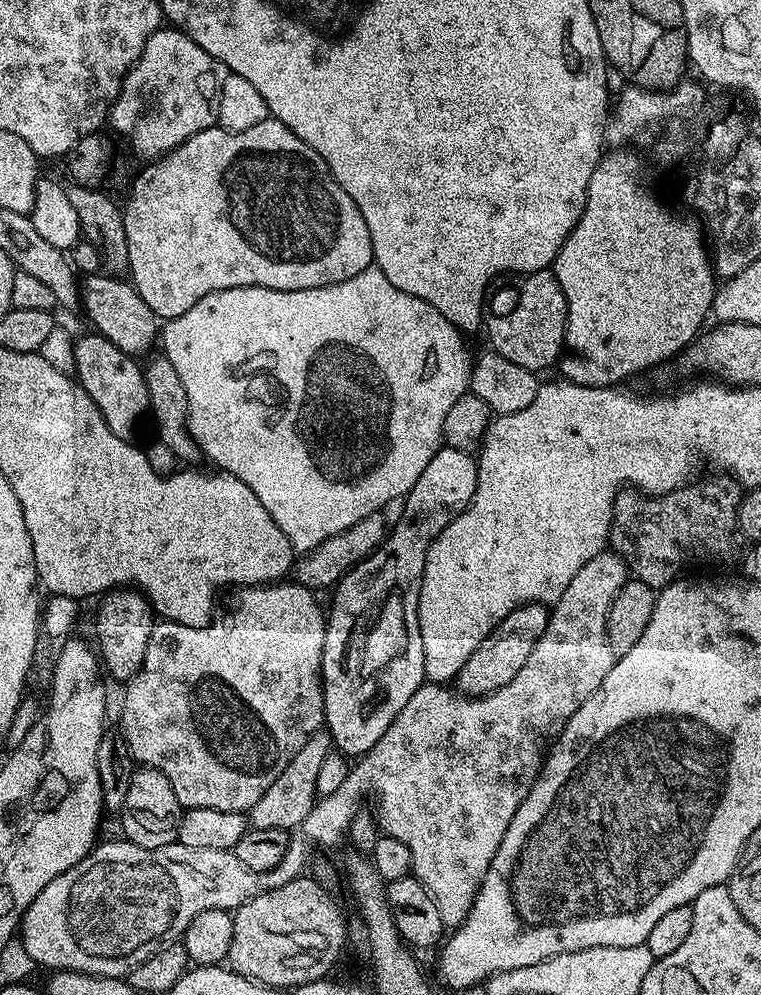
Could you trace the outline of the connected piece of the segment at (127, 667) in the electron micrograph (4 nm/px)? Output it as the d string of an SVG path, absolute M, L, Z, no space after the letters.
M121 586L111 592L105 592L99 604L100 609L96 612L96 638L100 642L99 659L109 677L112 675L114 679L120 680L119 682L127 682L132 679L132 675L139 670L146 658L146 646L150 642L150 634L154 627L152 605L148 603L148 598L143 592L133 590L128 586Z

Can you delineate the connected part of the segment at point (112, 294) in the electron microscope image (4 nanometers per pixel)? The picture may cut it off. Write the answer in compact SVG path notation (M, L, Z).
M92 274L85 280L88 281L82 284L82 309L88 315L89 322L96 327L93 329L114 342L114 346L118 346L118 350L127 356L140 358L143 352L151 353L152 343L158 340L158 318L150 306L142 302L138 290L127 279L112 274Z

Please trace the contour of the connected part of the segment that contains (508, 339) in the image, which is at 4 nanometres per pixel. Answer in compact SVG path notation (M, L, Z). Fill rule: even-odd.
M550 270L542 272L529 272L523 277L520 284L520 297L516 305L505 316L496 316L488 324L488 340L491 351L502 354L502 358L510 358L510 362L518 362L526 370L540 374L543 368L548 368L561 359L565 351L564 331L568 325L568 311L566 310L566 298L562 294L562 286L558 286L556 275Z

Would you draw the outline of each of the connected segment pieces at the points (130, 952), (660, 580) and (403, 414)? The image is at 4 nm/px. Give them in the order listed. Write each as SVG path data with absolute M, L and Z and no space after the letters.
M127 838L119 839L109 844L97 843L78 866L66 870L66 874L58 874L54 882L49 882L46 890L42 890L24 911L18 941L36 966L58 972L85 972L91 976L127 977L134 966L146 962L146 958L161 952L169 944L177 943L186 926L190 926L202 910L238 909L260 892L272 891L300 878L310 864L307 846L296 838L289 839L282 862L262 873L250 870L250 866L242 866L232 850L198 850L179 842L161 848L143 848Z
M716 474L713 480L698 480L676 488L665 496L649 496L636 490L621 490L616 495L608 543L611 551L617 552L622 557L629 573L635 579L646 582L646 586L659 590L677 579L687 564L724 560L736 552L736 536L738 540L736 519L740 509L741 485L728 474Z
M373 266L362 270L362 274L354 274L354 278L346 278L346 282L310 290L287 292L269 288L227 288L221 292L211 292L190 306L186 314L163 325L162 352L170 358L170 362L174 362L174 370L178 370L182 386L186 386L188 433L201 453L209 456L217 469L246 482L246 486L258 494L258 502L266 506L273 525L288 540L291 551L307 554L322 542L334 538L334 534L342 534L362 522L362 518L381 511L385 507L383 504L406 497L418 481L422 470L442 447L446 413L470 388L472 364L470 356L468 360L468 348L463 339L465 337L460 329L442 318L430 302L422 302L422 298L414 298L414 294L398 290L398 286L391 284L380 268Z

